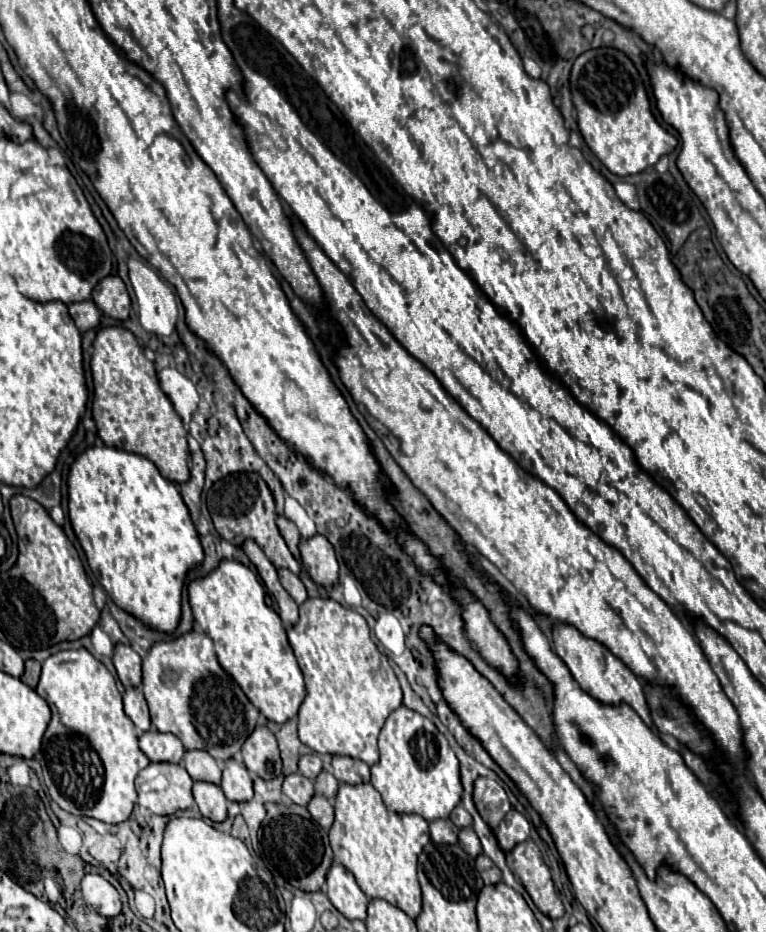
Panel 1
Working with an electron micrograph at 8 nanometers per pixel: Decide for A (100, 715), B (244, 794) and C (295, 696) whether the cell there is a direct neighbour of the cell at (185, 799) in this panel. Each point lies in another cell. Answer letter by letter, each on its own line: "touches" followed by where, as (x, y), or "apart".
A: touches (134, 781)
B: apart
C: apart

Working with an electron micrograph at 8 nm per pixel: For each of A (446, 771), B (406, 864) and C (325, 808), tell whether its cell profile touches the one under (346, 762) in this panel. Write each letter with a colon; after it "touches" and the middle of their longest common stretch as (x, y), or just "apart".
A: touches (370, 774)
B: touches (354, 784)
C: apart

